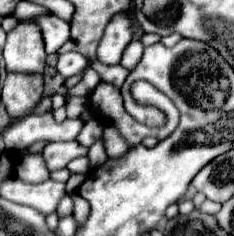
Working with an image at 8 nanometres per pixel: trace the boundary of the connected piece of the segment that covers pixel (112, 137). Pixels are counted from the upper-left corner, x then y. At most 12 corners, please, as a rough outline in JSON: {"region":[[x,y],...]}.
{"region":[[105,127],[103,139],[109,157],[123,157],[129,143],[117,127]]}

